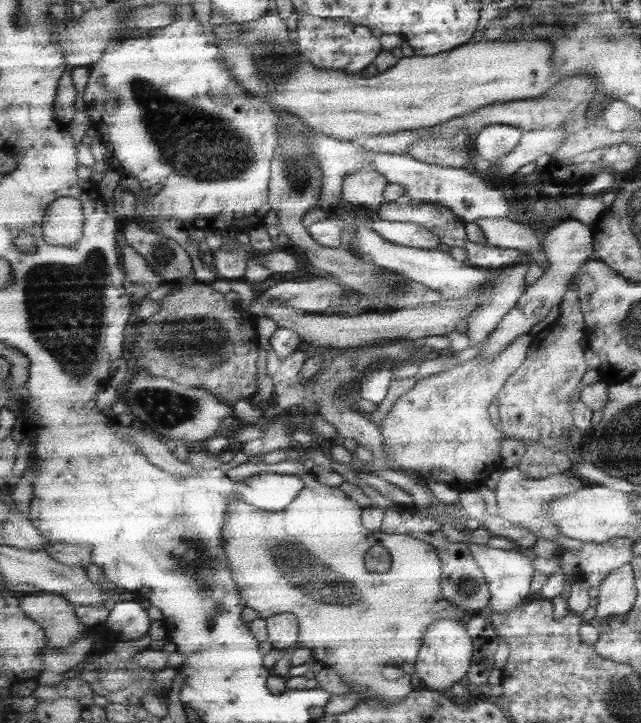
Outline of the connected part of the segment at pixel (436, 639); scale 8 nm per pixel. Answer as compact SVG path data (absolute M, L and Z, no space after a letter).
M441 618L435 626L427 630L427 638L423 640L423 648L417 660L417 674L429 690L447 690L447 688L451 690L453 684L469 676L473 658L475 658L475 646L473 638L467 634L467 626L459 622L459 618Z

